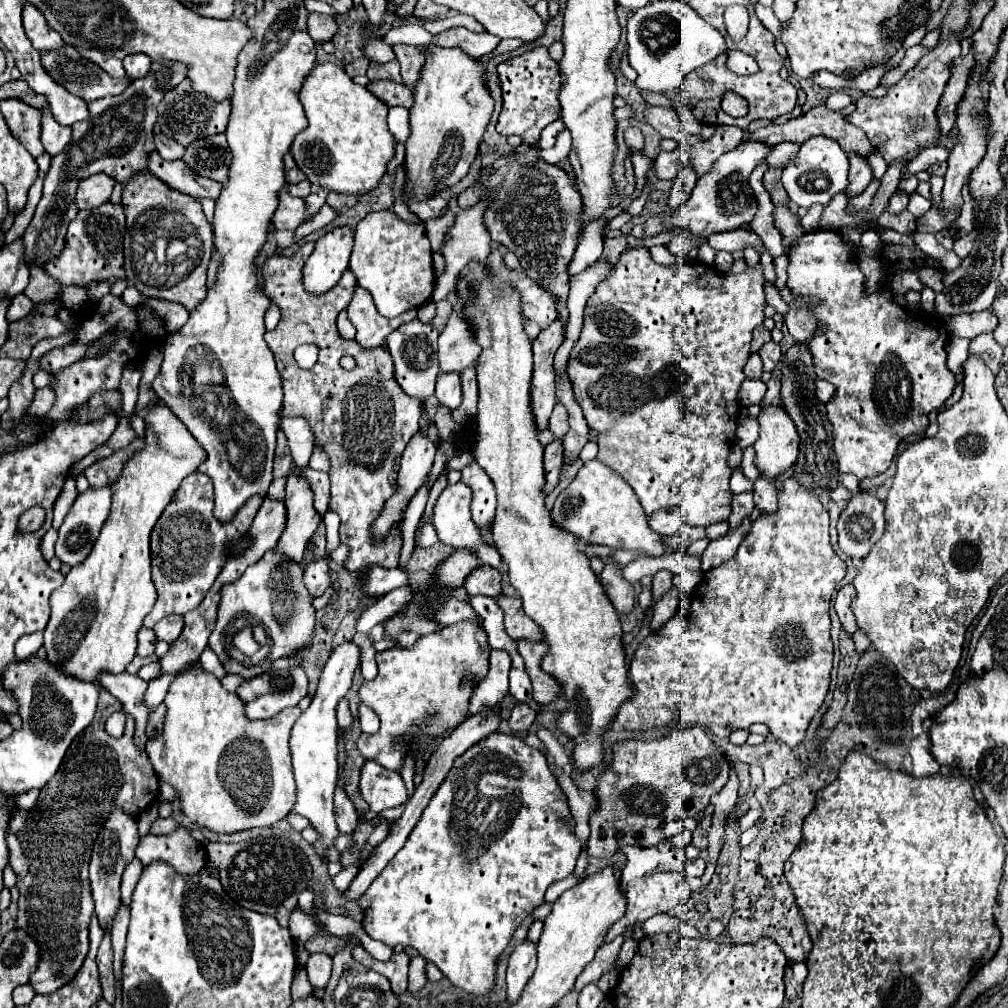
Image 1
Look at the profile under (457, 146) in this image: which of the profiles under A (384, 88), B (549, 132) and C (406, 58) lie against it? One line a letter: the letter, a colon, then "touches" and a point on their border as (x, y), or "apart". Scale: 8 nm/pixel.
A: touches (413, 98)
B: apart
C: touches (420, 72)

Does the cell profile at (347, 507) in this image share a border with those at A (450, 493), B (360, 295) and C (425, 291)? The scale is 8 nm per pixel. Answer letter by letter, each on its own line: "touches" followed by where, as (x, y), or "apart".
A: apart
B: touches (367, 348)
C: touches (354, 275)

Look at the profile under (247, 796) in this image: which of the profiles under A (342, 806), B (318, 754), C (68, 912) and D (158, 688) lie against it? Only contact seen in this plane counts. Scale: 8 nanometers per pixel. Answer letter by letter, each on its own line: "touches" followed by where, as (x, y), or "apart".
A: apart
B: touches (292, 760)
C: touches (152, 765)
D: touches (168, 687)

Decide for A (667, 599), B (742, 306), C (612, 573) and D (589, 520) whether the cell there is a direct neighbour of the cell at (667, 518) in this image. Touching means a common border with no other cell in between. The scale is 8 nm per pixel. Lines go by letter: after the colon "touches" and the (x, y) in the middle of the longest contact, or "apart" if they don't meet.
A: apart
B: touches (660, 510)
C: apart
D: touches (652, 528)

